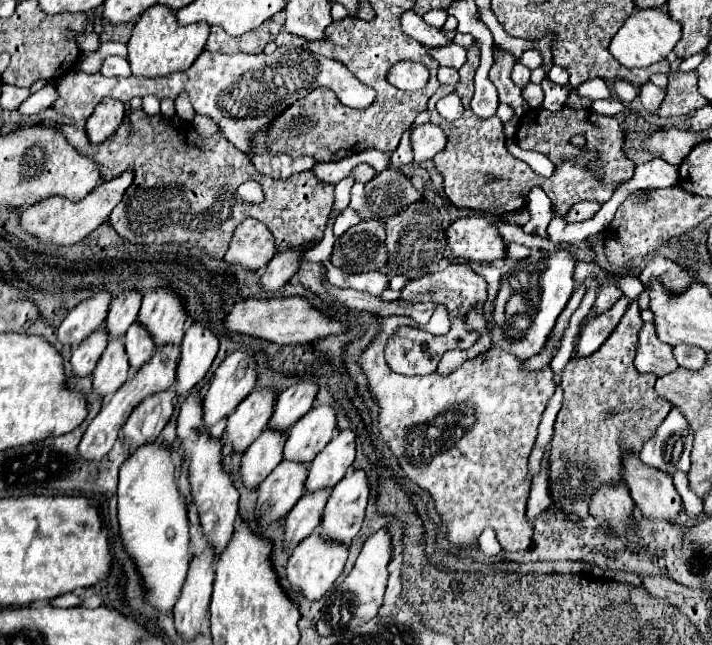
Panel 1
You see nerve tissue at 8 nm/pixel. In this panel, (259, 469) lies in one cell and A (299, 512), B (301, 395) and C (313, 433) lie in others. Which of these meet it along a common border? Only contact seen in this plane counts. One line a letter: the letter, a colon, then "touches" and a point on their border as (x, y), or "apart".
A: apart
B: touches (277, 429)
C: touches (284, 445)

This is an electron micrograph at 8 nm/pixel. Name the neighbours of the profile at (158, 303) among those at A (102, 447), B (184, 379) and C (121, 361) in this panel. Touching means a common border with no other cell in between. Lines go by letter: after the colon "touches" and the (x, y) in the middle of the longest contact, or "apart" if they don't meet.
A: touches (168, 343)
B: touches (184, 332)
C: apart

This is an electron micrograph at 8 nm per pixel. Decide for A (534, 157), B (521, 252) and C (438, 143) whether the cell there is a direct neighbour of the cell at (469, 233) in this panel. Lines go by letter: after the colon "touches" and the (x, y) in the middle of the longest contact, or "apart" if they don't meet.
A: apart
B: touches (504, 250)
C: apart

